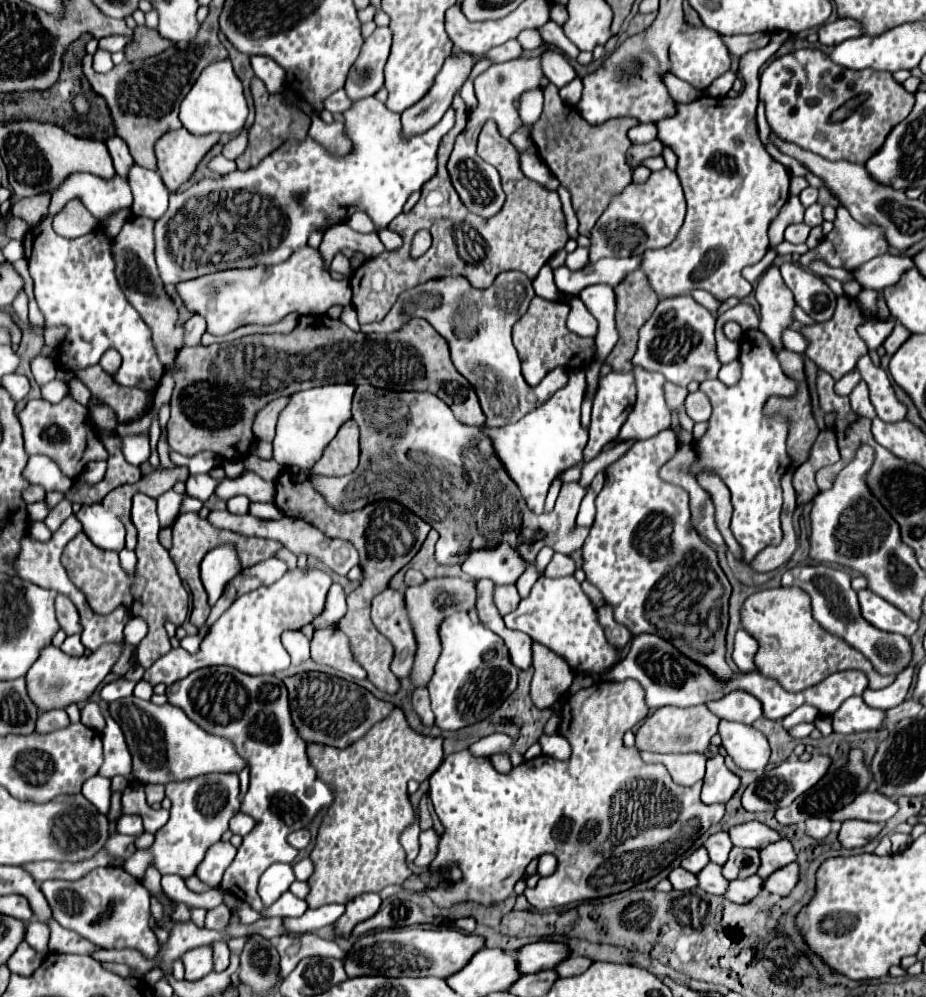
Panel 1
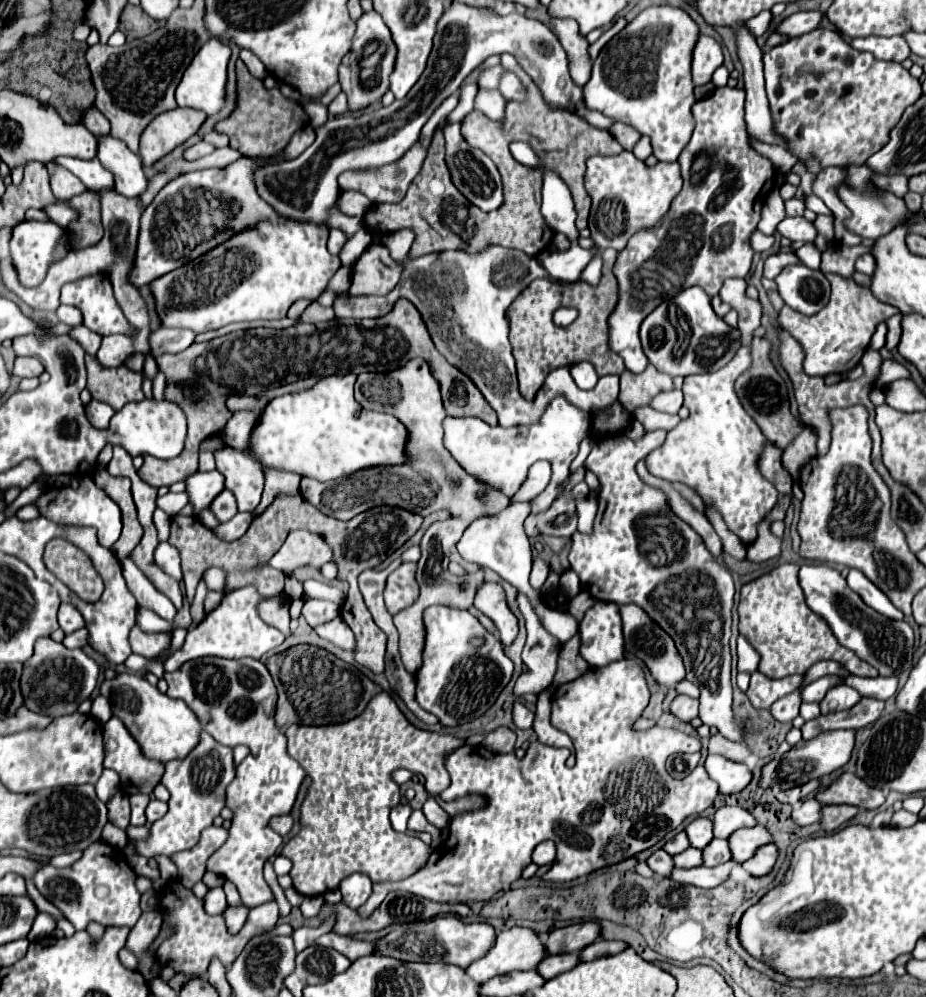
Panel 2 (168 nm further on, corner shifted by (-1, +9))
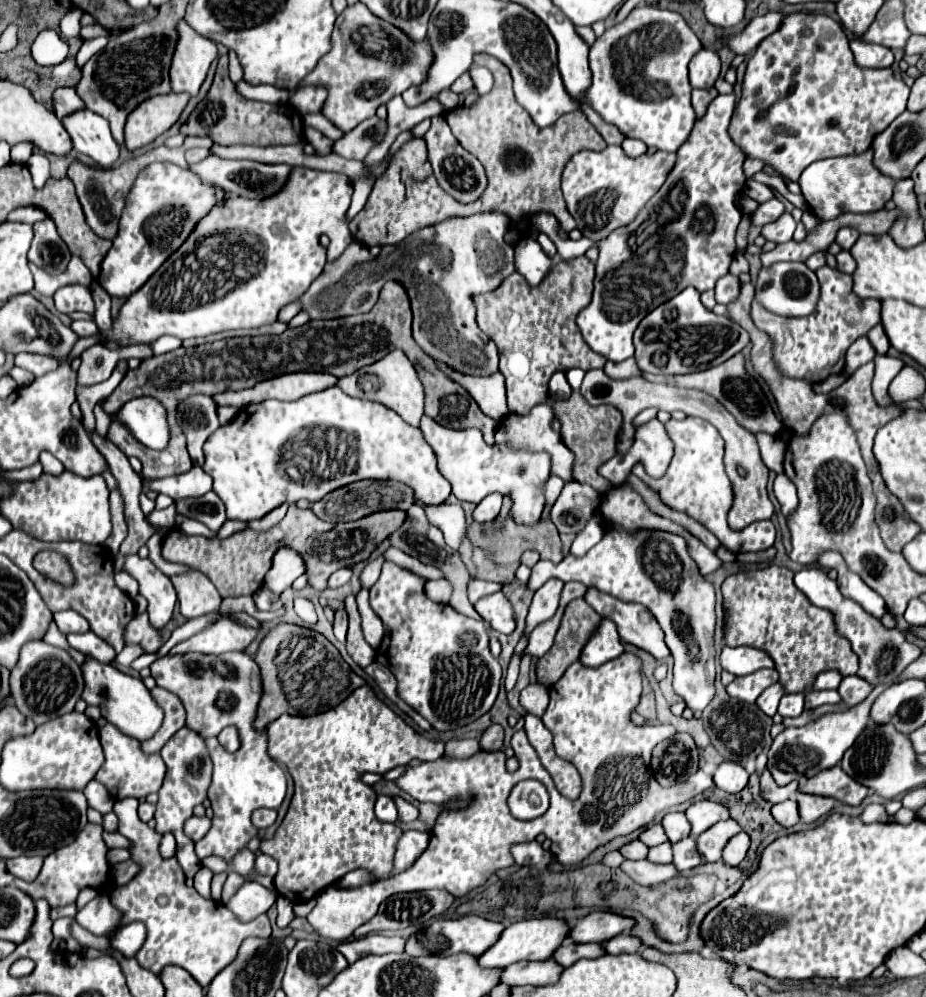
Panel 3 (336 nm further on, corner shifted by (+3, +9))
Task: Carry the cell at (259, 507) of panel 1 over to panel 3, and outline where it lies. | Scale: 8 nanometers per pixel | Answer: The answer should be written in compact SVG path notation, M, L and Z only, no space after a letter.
M338 385L318 393L304 395L302 399L290 401L290 403L270 399L270 401L242 407L228 425L218 427L206 439L204 457L206 461L202 469L214 479L214 493L226 505L226 517L232 521L262 519L266 513L280 507L282 503L292 505L298 499L320 501L326 493L362 479L390 479L390 481L404 483L414 491L414 497L422 499L428 505L440 505L452 493L450 483L438 473L436 455L430 449L430 445L424 441L420 429L410 427L392 409L376 401L364 401L364 399L346 395Z

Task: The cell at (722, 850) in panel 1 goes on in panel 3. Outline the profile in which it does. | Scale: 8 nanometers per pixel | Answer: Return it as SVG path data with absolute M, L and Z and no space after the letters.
M678 811L666 813L662 817L662 827L664 827L666 837L668 837L670 843L676 843L676 841L680 841L680 839L684 839L684 837L690 835L690 823L688 823L688 819L686 819L684 813L678 813Z

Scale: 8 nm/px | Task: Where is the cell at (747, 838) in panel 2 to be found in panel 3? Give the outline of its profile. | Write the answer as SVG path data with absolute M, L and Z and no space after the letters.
M726 819L722 823L716 823L714 827L706 829L702 835L696 835L696 847L698 853L702 853L704 861L722 861L722 847L728 843L730 837L734 837L736 833L740 833L740 825L734 819Z

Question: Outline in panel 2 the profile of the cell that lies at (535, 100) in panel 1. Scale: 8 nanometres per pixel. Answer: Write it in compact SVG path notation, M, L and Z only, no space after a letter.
M508 73L502 77L500 81L500 93L506 101L514 99L518 103L522 103L522 99L526 99L526 87L522 87L520 79L514 73Z

